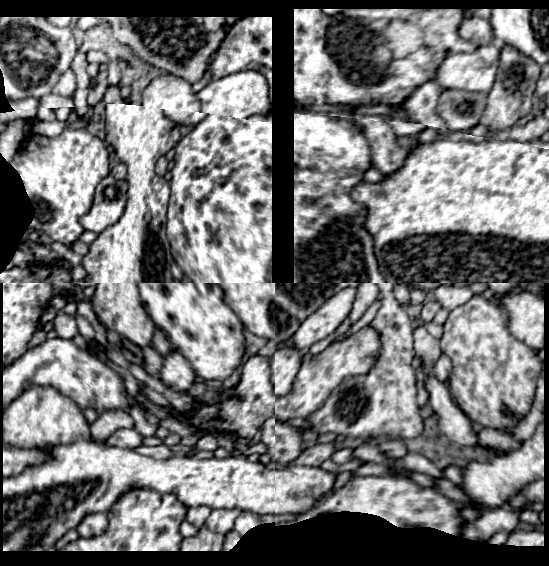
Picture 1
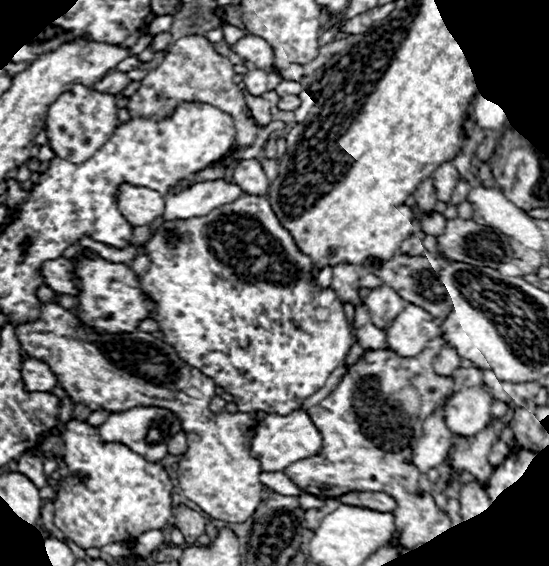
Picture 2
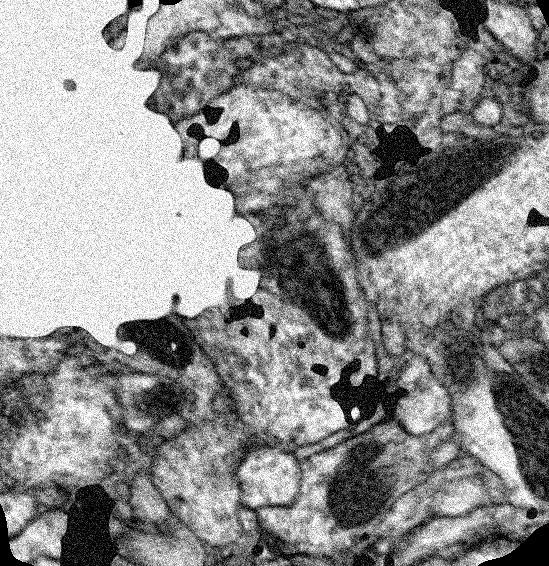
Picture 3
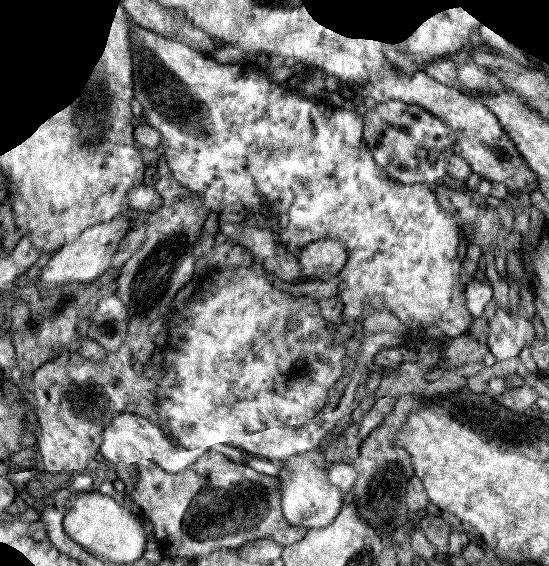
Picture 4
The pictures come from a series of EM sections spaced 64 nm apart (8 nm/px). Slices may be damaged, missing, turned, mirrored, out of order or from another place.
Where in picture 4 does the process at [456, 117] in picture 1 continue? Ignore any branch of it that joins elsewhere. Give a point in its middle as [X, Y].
[343, 474]

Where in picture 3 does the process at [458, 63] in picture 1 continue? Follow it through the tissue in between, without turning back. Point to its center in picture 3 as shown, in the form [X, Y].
[424, 409]

